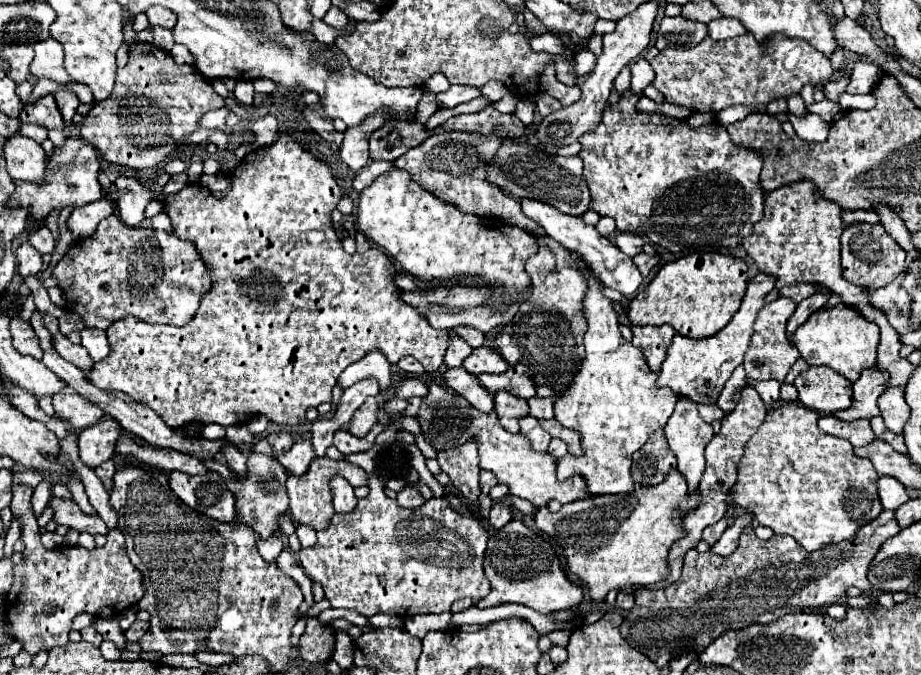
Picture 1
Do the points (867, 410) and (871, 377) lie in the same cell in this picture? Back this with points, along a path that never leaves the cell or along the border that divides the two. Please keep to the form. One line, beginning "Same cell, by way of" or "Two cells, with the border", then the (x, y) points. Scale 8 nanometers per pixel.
Same cell, by way of (866, 394)

